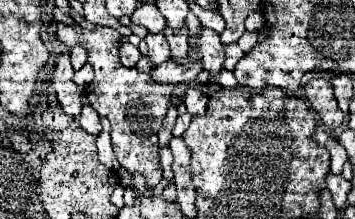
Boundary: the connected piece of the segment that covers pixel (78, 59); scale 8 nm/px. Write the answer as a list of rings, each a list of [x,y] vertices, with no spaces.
[[[75,46],[71,50],[71,64],[73,64],[73,70],[81,70],[87,64],[87,52],[83,46]]]

